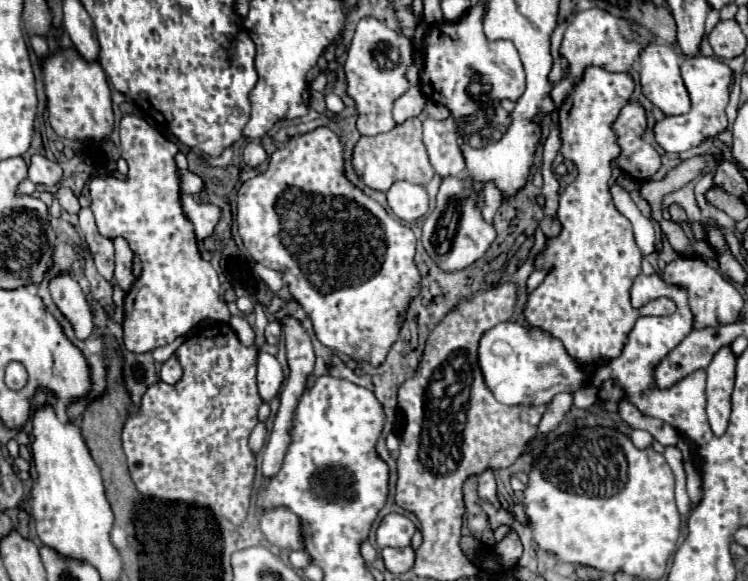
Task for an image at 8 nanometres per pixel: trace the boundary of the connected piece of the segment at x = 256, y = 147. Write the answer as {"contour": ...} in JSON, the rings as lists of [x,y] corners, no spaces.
{"contour":[[[250,141],[246,147],[244,147],[244,153],[242,153],[242,159],[248,167],[260,167],[262,163],[266,163],[268,155],[264,151],[264,147],[256,141]]]}

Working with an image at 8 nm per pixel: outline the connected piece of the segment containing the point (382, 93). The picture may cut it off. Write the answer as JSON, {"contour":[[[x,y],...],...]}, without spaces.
{"contour":[[[364,17],[354,31],[354,45],[348,51],[344,65],[348,95],[356,101],[358,131],[362,135],[378,135],[390,131],[396,123],[392,119],[392,103],[410,89],[406,71],[412,65],[414,47],[408,37],[388,29],[374,17]]]}

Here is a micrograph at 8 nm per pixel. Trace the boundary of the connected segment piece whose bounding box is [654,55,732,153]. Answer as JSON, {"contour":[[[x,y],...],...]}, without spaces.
{"contour":[[[688,57],[682,61],[682,79],[690,95],[690,111],[684,113],[680,119],[662,119],[654,125],[654,139],[658,145],[668,153],[680,153],[688,151],[696,145],[700,145],[708,137],[718,137],[726,127],[726,105],[730,97],[730,85],[732,85],[732,69],[712,57]]]}

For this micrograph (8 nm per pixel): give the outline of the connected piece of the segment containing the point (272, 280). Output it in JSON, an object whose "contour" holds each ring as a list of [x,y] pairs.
{"contour":[[[254,263],[252,271],[266,283],[268,289],[282,289],[284,287],[284,281],[282,281],[278,271],[272,271],[272,269],[268,269],[268,267],[260,265],[260,263]]]}

